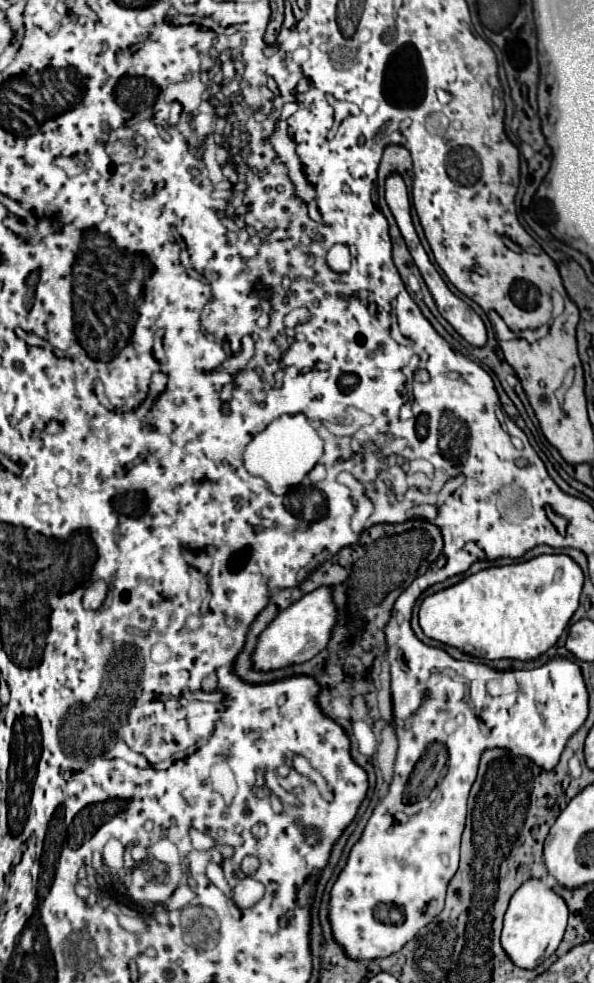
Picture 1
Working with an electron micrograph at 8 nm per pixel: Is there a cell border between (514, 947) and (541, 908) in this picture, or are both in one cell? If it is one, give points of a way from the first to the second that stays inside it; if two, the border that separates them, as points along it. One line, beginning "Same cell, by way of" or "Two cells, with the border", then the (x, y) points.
Same cell, by way of (529, 926)

